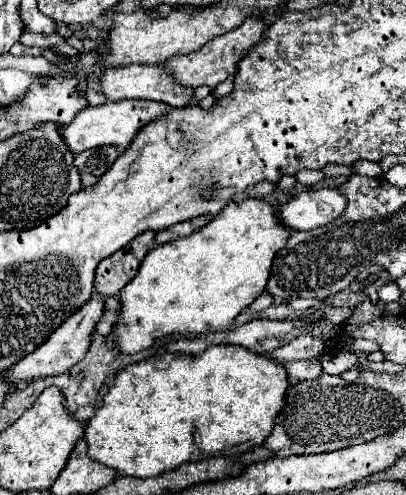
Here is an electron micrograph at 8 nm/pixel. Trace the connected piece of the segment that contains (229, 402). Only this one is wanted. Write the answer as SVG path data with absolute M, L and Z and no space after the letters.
M213 346L213 348L207 348L199 356L185 356L185 354L157 354L157 356L151 356L147 360L129 364L125 370L117 372L113 384L107 386L107 392L103 394L95 416L89 422L85 422L83 438L87 442L87 456L91 456L93 460L97 460L101 464L107 464L115 472L121 472L123 476L133 476L133 478L151 478L151 476L157 476L157 474L161 474L169 468L177 468L177 466L181 466L189 460L203 460L203 458L209 458L209 456L223 456L223 454L225 456L235 456L235 454L241 454L241 452L245 452L253 446L263 444L263 440L273 430L277 412L283 408L285 390L287 390L287 372L285 372L285 368L281 364L277 364L277 362L273 362L273 360L261 356L261 354L249 352L245 348Z

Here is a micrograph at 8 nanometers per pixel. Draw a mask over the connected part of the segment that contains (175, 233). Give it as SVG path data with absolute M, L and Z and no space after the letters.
M197 216L197 218L193 218L193 220L185 220L185 222L181 222L181 224L173 224L171 228L159 230L157 236L155 236L155 242L157 242L157 244L165 244L165 242L171 242L171 240L189 236L189 234L193 234L195 230L199 230L203 224L207 224L209 220L211 220L209 216Z

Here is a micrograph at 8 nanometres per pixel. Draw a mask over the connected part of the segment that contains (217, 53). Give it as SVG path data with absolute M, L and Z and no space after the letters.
M249 16L241 26L233 28L233 32L221 34L213 40L209 40L201 50L191 52L191 54L183 54L183 56L173 56L167 62L163 62L161 66L167 68L173 78L189 88L197 88L197 86L209 86L211 90L215 86L219 86L223 80L227 80L229 76L233 76L237 72L237 62L249 52L249 48L253 48L255 44L259 44L263 40L263 32L267 30L267 24L263 18L253 18Z

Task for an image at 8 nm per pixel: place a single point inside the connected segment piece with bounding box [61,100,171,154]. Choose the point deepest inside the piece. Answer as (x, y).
(117, 123)

